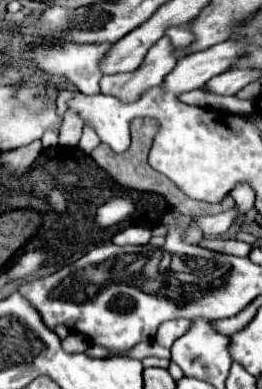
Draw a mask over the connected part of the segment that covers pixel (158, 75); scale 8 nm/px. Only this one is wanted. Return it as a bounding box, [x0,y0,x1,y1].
[103,36,179,100]

